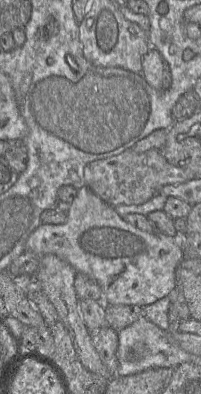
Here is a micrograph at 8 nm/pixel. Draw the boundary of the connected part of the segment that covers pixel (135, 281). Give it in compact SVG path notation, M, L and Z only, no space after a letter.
M88 187L77 190L67 221L61 225L41 224L28 237L25 250L38 256L53 254L68 262L76 272L93 278L101 287L106 305L144 307L168 297L177 284L176 269L183 260L179 237L144 232L120 217Z

